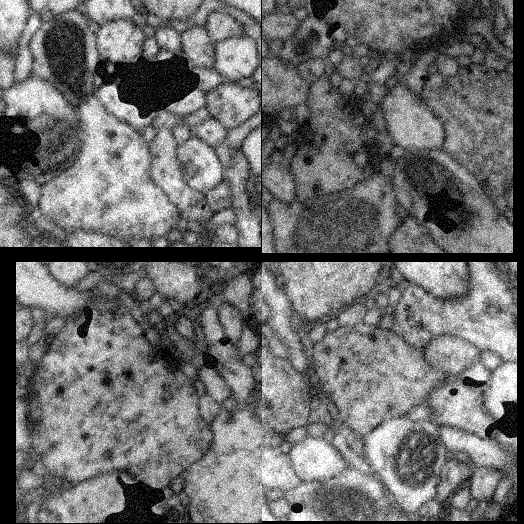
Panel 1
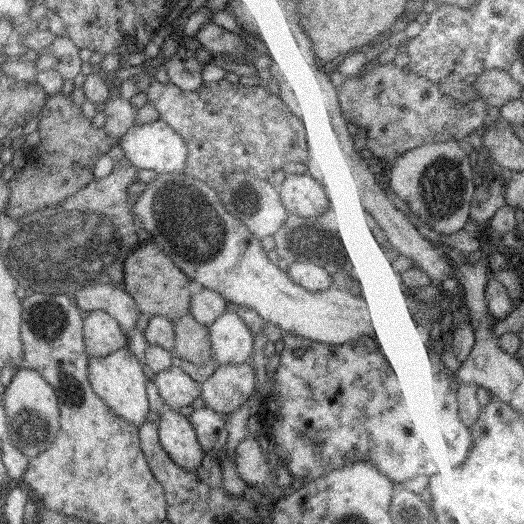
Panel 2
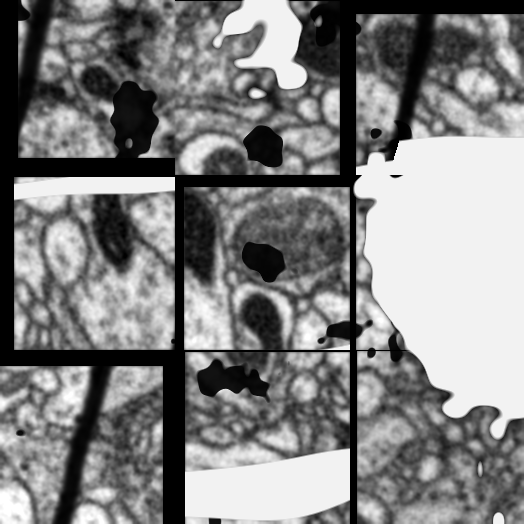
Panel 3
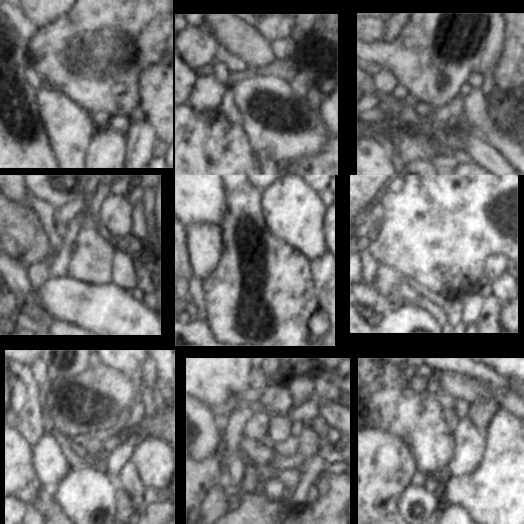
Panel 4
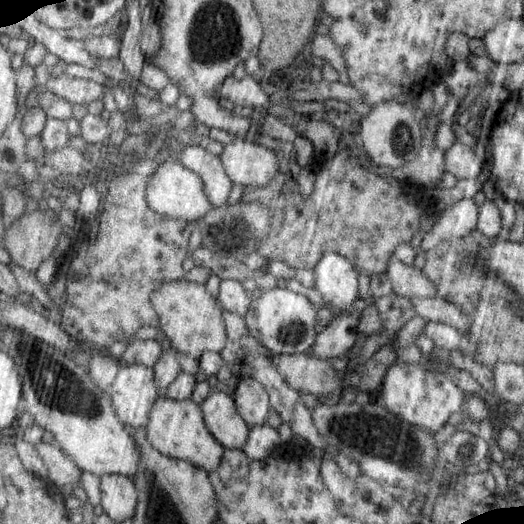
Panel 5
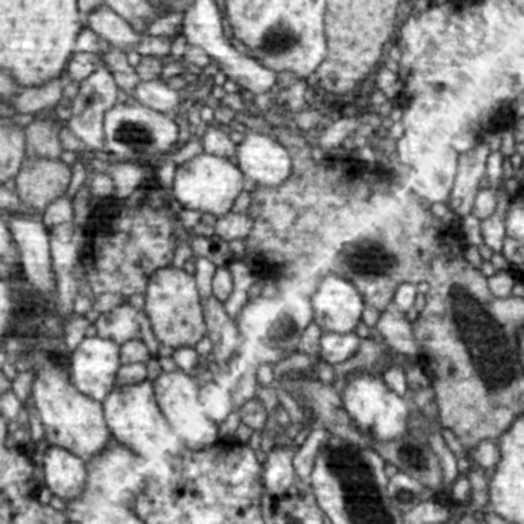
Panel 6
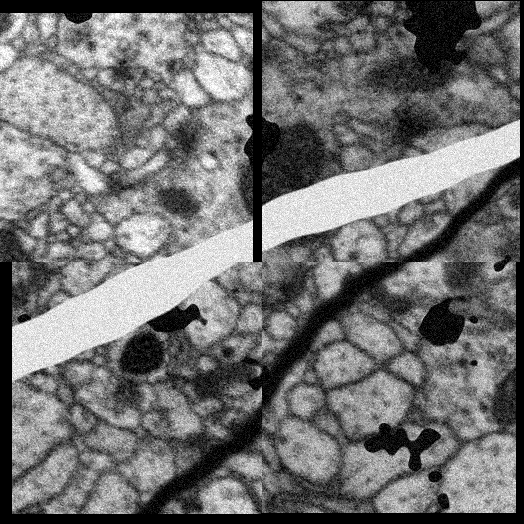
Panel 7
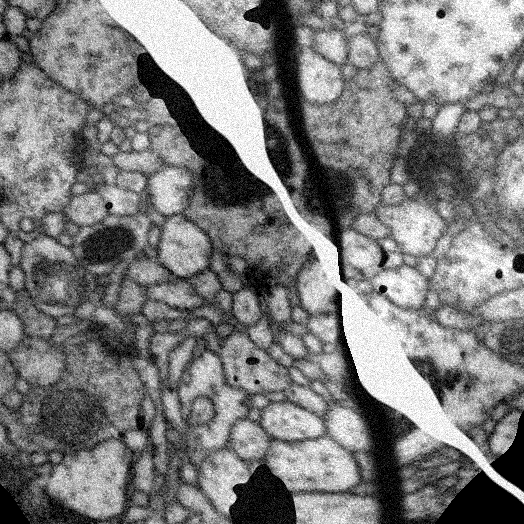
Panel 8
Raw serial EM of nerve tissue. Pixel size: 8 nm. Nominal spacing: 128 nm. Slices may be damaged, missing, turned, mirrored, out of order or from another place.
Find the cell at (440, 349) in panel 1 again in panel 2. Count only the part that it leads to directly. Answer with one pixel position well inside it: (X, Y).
(494, 88)

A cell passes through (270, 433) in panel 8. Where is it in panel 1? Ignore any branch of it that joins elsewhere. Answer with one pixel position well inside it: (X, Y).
(202, 172)

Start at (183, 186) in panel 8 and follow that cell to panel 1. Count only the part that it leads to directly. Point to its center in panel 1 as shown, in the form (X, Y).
(314, 459)

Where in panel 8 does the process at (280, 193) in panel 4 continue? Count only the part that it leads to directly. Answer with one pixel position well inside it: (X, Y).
(321, 465)

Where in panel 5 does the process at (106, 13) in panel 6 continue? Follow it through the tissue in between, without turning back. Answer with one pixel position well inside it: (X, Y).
(80, 92)

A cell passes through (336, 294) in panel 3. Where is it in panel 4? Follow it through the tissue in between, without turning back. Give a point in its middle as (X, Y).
(142, 134)

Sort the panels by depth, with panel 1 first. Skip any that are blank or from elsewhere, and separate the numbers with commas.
1, 2, 3, 4, 5, 6, 7, 8

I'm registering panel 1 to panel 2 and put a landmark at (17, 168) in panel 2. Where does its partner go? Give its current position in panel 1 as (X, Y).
(293, 146)

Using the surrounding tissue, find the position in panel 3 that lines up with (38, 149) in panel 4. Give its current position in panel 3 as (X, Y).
(230, 331)

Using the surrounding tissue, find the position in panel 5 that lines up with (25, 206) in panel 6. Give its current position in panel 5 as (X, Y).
(21, 270)

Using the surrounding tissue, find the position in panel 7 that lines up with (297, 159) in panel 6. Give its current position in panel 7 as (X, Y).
(164, 204)

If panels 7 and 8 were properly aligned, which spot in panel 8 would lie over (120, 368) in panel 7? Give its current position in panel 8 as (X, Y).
(68, 255)

